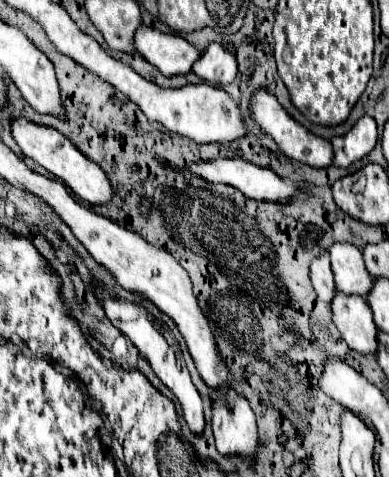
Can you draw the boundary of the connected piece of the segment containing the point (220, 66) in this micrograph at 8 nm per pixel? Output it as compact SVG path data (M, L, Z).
M212 42L192 68L200 78L214 84L228 84L236 76L236 58L220 44Z

